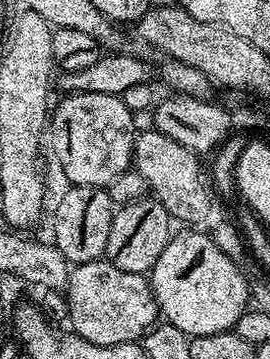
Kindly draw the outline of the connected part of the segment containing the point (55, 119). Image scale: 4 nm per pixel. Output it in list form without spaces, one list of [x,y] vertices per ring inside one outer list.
[[[68,93],[59,102],[59,107],[49,114],[49,142],[51,150],[63,169],[66,180],[73,186],[102,186],[117,180],[121,172],[132,169],[133,144],[136,128],[133,111],[123,103],[118,94]]]

